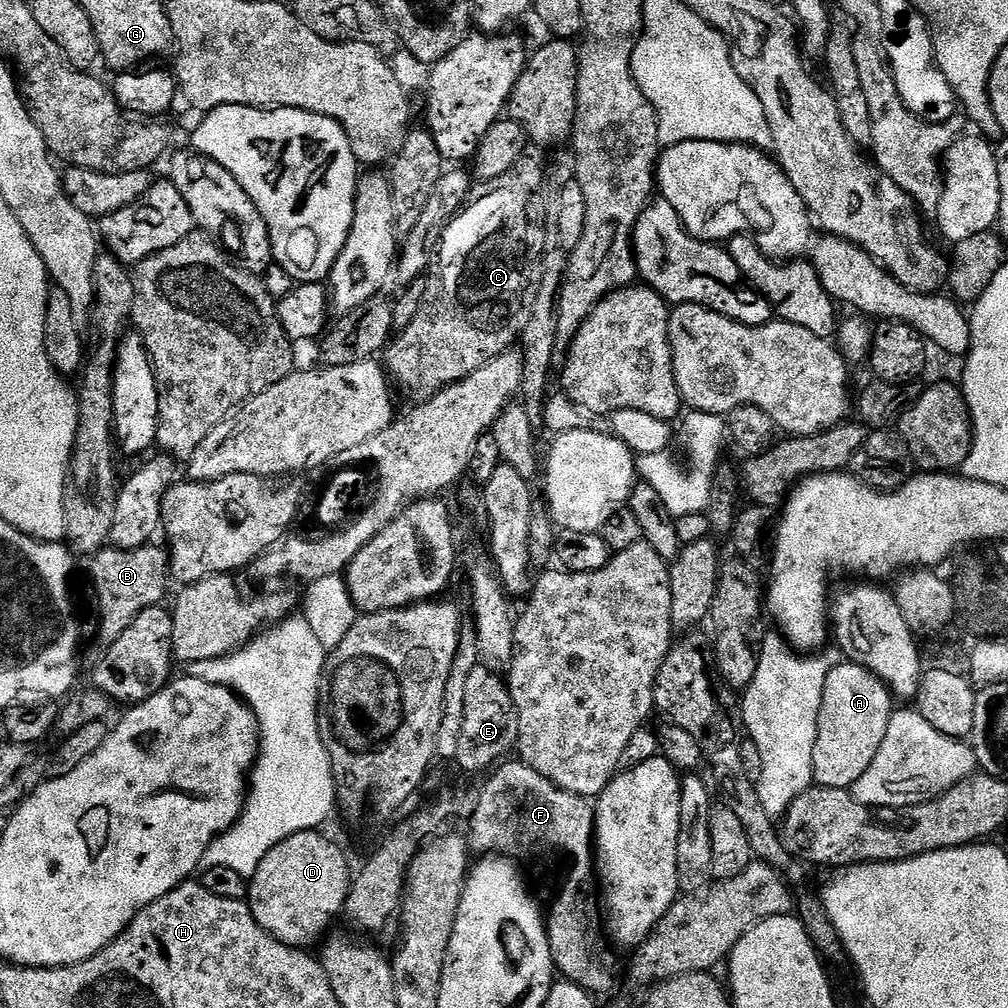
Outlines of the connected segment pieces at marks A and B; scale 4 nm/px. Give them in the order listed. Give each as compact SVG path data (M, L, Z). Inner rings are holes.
M841 662L832 668L826 678L822 693L821 712L818 714L818 726L812 751L812 778L822 788L851 789L862 774L874 762L874 754L878 754L878 746L882 746L882 738L886 738L886 726L894 711L894 697L888 688L870 670L851 662Z
M149 542L138 550L118 550L105 546L87 561L88 572L92 575L92 588L96 591L97 602L100 603L97 649L103 650L118 642L118 638L122 638L122 633L126 631L126 626L130 626L130 622L134 622L134 618L138 618L142 610L165 603L164 591L169 584L166 577L170 572L170 556L163 547L155 548L154 545L155 543Z

